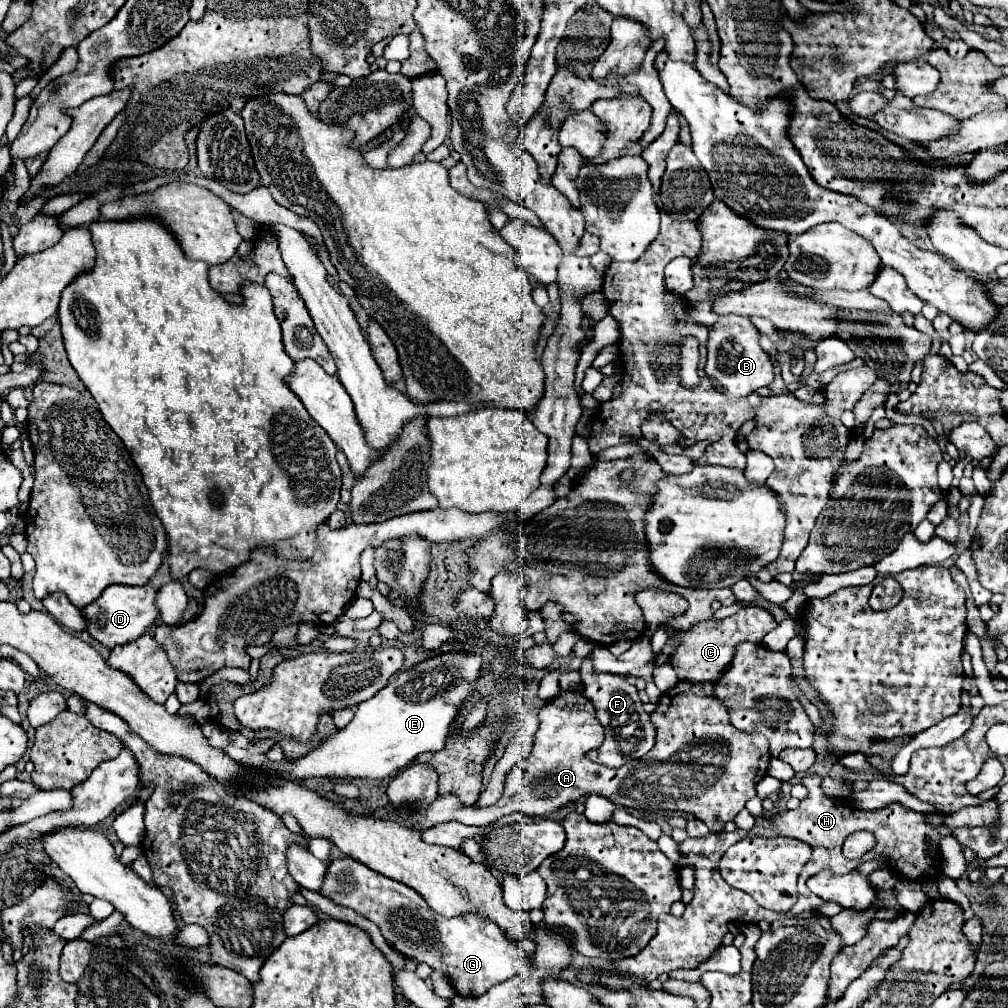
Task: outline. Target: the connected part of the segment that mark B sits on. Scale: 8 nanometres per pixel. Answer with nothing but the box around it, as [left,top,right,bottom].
[704,315,774,401]

